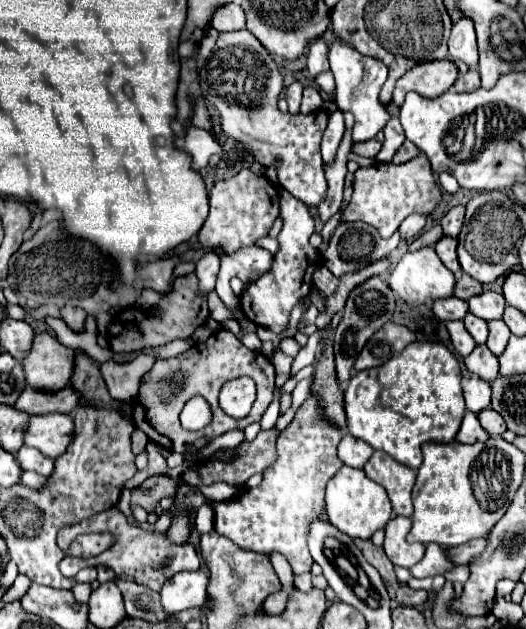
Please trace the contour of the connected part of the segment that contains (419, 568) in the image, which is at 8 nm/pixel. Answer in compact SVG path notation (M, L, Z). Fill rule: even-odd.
M427 544L427 552L423 556L421 562L417 562L411 568L411 574L415 578L427 578L427 576L437 576L437 574L445 574L451 568L455 568L455 564L451 562L451 558L447 556L445 548L439 548L439 544Z

